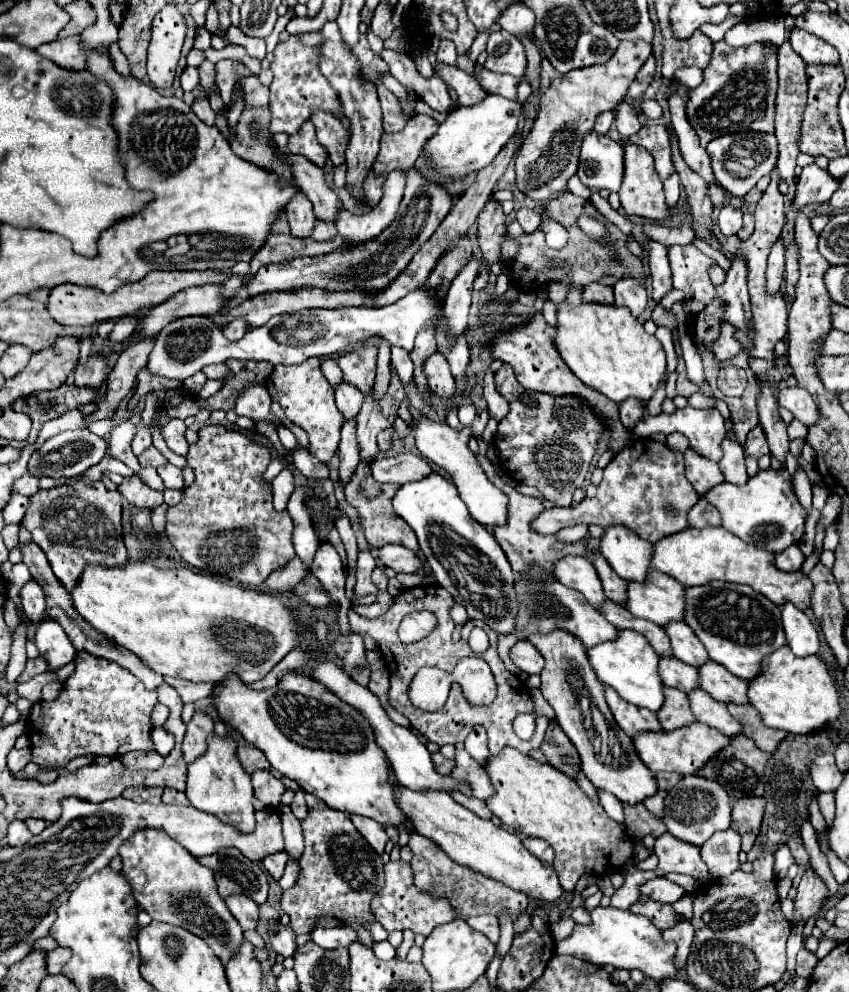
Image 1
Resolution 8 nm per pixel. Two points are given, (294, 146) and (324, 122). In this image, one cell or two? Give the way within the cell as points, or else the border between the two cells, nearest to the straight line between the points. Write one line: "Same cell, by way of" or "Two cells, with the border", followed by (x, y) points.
Two cells, with the border (310, 120), (315, 126), (319, 143), (328, 151), (328, 158)

